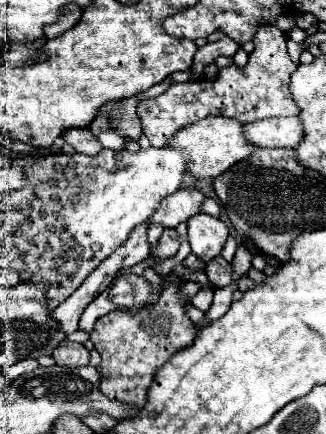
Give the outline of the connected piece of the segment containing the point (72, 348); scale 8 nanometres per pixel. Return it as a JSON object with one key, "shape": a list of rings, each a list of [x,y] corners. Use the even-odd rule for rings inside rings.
{"shape":[[[62,342],[54,352],[52,352],[54,360],[58,366],[68,366],[68,368],[80,368],[80,366],[88,366],[90,362],[90,352],[78,344],[78,342]]]}

